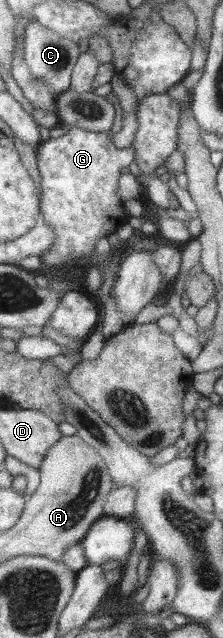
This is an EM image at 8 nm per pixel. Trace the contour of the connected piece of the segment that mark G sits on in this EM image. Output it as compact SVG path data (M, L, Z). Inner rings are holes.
M67 126L69 132L58 138L42 142L37 150L40 180L40 209L42 220L54 232L51 246L40 256L42 269L52 272L65 268L66 265L93 264L96 262L95 246L97 240L119 232L121 226L130 222L126 215L125 203L117 195L121 169L128 167L135 160L133 147L120 149L114 145L107 132L93 132L76 126Z

